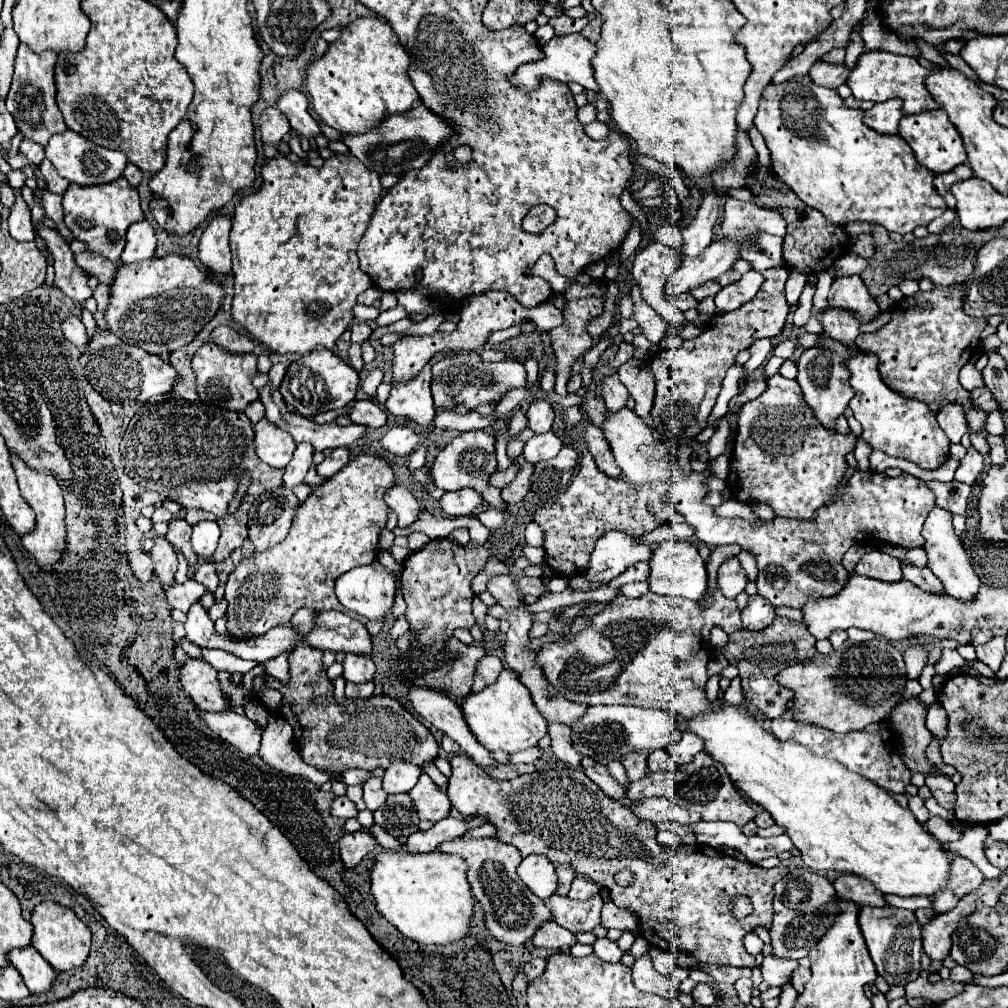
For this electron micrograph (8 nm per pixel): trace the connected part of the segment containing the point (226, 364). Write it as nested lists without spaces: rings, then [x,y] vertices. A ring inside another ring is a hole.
[[[203,343],[193,361],[191,367],[197,375],[197,393],[205,403],[231,409],[231,411],[243,411],[251,401],[259,397],[257,389],[251,385],[251,379],[257,375],[257,357],[255,353],[249,355],[229,355],[229,351],[221,351],[217,343]]]

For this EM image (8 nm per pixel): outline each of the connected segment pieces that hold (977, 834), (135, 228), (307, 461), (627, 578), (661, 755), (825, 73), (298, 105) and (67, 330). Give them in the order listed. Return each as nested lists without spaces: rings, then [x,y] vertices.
[[[967,825],[965,833],[957,841],[943,843],[942,848],[949,853],[957,852],[961,853],[963,857],[969,857],[969,861],[973,861],[981,869],[985,879],[993,879],[993,877],[999,877],[1001,871],[997,867],[993,867],[983,855],[985,835],[987,835],[985,825]]]
[[[137,221],[127,231],[127,245],[123,249],[121,259],[125,263],[137,263],[151,259],[155,255],[155,229],[149,221]]]
[[[297,443],[293,459],[285,467],[285,475],[283,475],[283,481],[287,487],[295,487],[303,483],[307,469],[311,465],[311,457],[313,457],[313,447],[309,447],[309,443]]]
[[[635,563],[635,565],[629,567],[627,571],[623,571],[617,579],[613,579],[613,581],[609,583],[609,587],[617,591],[619,587],[623,587],[623,585],[627,585],[627,583],[645,581],[647,577],[649,577],[649,565],[647,565],[647,563]]]
[[[657,749],[647,757],[649,771],[673,771],[675,763],[669,759],[669,753],[665,749]]]
[[[817,61],[811,71],[809,77],[813,79],[813,83],[821,85],[821,87],[833,87],[837,89],[839,85],[843,85],[849,77],[849,69],[845,65],[829,65],[825,61]]]
[[[285,91],[279,99],[277,99],[277,107],[287,115],[289,123],[293,129],[297,129],[301,135],[305,135],[307,139],[315,139],[315,135],[319,135],[319,125],[317,121],[309,115],[309,103],[307,97],[301,91]]]
[[[67,317],[63,323],[61,323],[61,329],[65,333],[65,337],[77,345],[79,349],[85,349],[87,347],[87,341],[89,341],[89,335],[85,331],[85,325],[77,319],[77,317]]]

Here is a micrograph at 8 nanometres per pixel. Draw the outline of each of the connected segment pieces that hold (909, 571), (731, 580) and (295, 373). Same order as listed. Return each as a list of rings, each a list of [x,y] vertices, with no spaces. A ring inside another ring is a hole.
[[[903,565],[903,579],[911,581],[913,585],[921,587],[923,591],[931,591],[931,593],[941,593],[941,591],[943,591],[943,587],[941,587],[939,579],[931,575],[929,567],[913,567],[913,565]]]
[[[737,557],[727,559],[727,561],[719,567],[717,583],[719,583],[723,595],[729,597],[729,599],[737,597],[737,595],[745,589],[745,585],[747,585],[747,575],[745,575],[745,571],[743,571],[743,567],[741,567],[741,563],[739,563]]]
[[[317,349],[301,359],[293,361],[287,367],[287,373],[281,381],[281,395],[287,405],[291,405],[303,417],[315,417],[321,411],[341,409],[351,403],[357,395],[359,387],[359,373],[345,363],[337,353],[329,349]]]

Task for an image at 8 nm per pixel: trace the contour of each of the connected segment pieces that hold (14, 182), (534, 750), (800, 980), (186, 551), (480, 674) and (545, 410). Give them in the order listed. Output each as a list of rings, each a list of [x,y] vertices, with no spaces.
[[[13,169],[7,174],[7,182],[13,188],[21,192],[22,187],[27,179],[22,169]]]
[[[531,747],[519,753],[511,755],[511,763],[535,763],[541,757],[541,749],[539,747]]]
[[[798,966],[792,973],[790,983],[798,993],[802,993],[805,983],[809,981],[809,977],[811,977],[811,971],[805,969],[805,967]]]
[[[173,519],[169,523],[169,531],[165,533],[165,539],[175,547],[175,551],[181,551],[189,569],[195,571],[199,557],[195,555],[193,547],[191,547],[191,525],[185,519]]]
[[[485,655],[483,659],[479,659],[477,661],[477,671],[475,671],[475,675],[473,675],[473,691],[477,693],[477,691],[481,691],[483,687],[487,687],[487,685],[491,685],[495,679],[497,679],[497,675],[499,675],[499,671],[503,669],[503,663],[501,663],[501,659],[499,657],[495,657],[495,655]]]
[[[539,399],[539,401],[533,401],[533,403],[531,403],[531,407],[529,407],[529,411],[527,411],[527,417],[529,417],[529,429],[531,429],[535,435],[541,435],[541,433],[551,431],[555,413],[553,413],[553,407],[551,407],[549,401]]]

